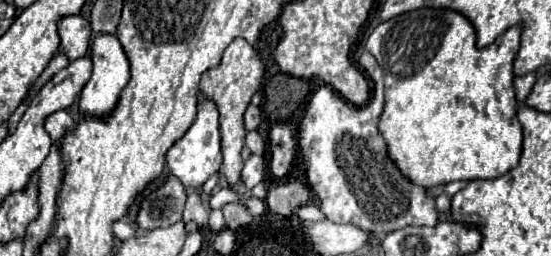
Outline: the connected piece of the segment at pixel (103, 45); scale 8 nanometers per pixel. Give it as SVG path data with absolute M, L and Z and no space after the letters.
M97 35L91 47L91 59L93 59L93 75L79 93L79 115L89 117L89 119L107 119L117 101L121 89L129 81L129 59L115 35Z

